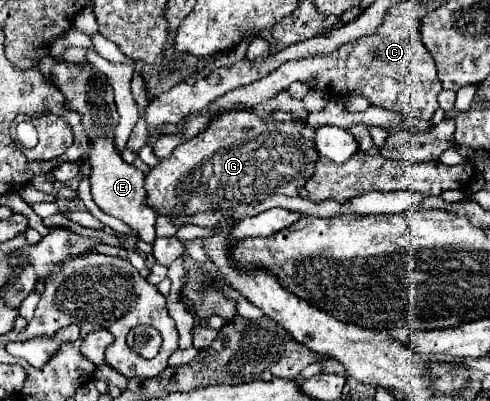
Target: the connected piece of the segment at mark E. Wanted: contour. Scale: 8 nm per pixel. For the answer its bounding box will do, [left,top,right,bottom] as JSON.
[53,60,157,242]

